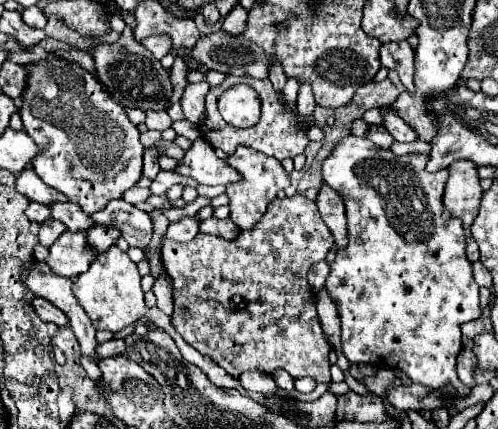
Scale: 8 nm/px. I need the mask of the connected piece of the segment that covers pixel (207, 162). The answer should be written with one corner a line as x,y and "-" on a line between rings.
196,139
192,143
174,171
204,185
228,185
240,179
240,175
230,165
226,165
224,159
214,155
214,149
204,139

